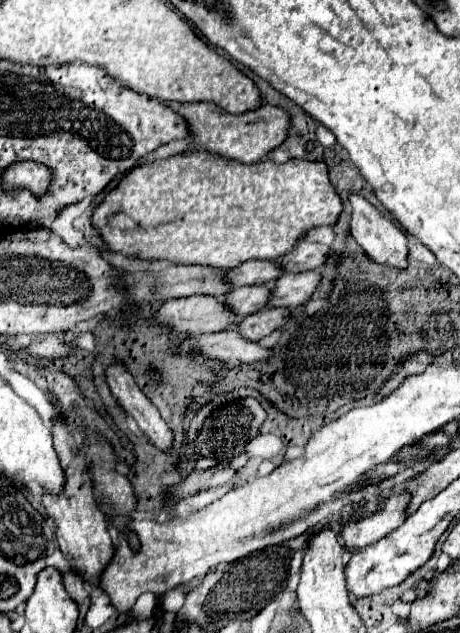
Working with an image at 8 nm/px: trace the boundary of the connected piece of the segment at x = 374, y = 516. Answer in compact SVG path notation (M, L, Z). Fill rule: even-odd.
M398 488L398 490L392 490L390 494L378 494L376 502L380 508L376 512L362 512L362 504L352 504L346 512L342 512L342 520L338 524L340 526L338 540L344 546L344 550L358 552L358 548L368 548L370 544L376 544L378 540L388 536L388 532L392 532L406 520L410 500L412 500L412 492ZM358 512L362 512L362 516L358 516Z

